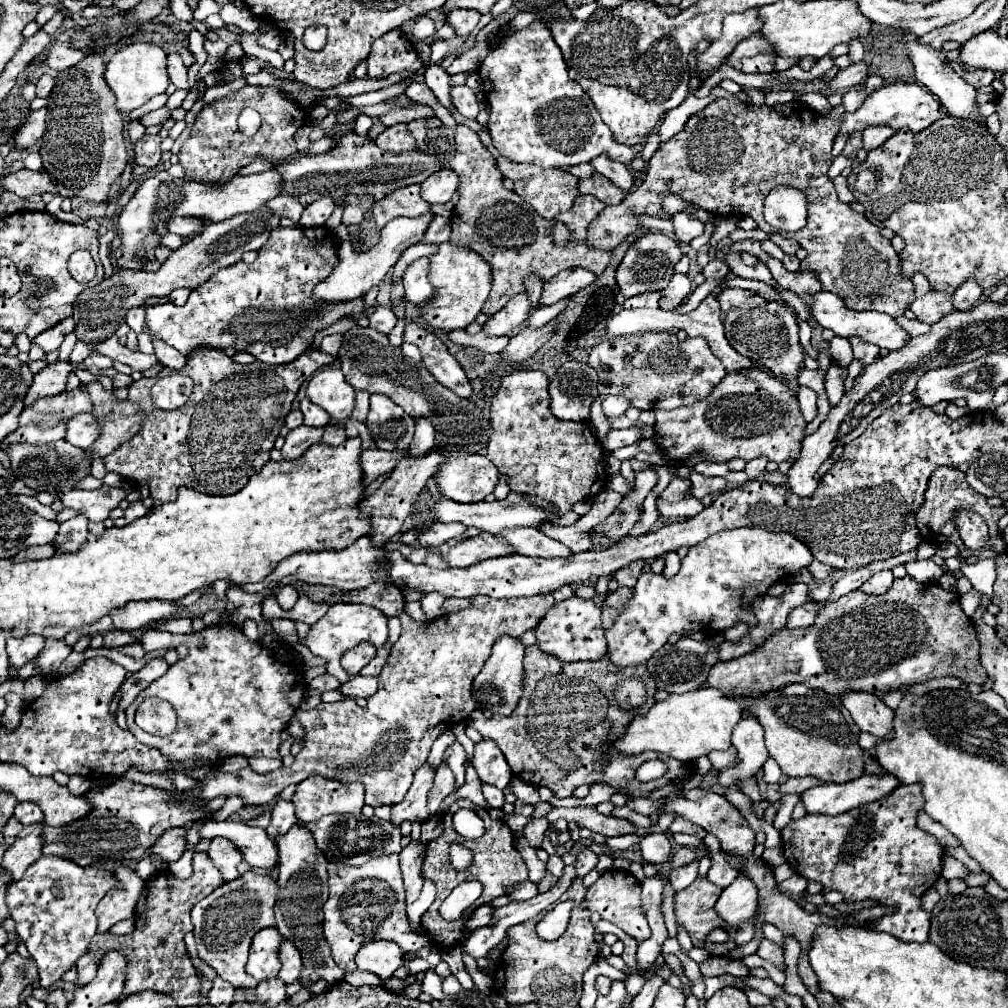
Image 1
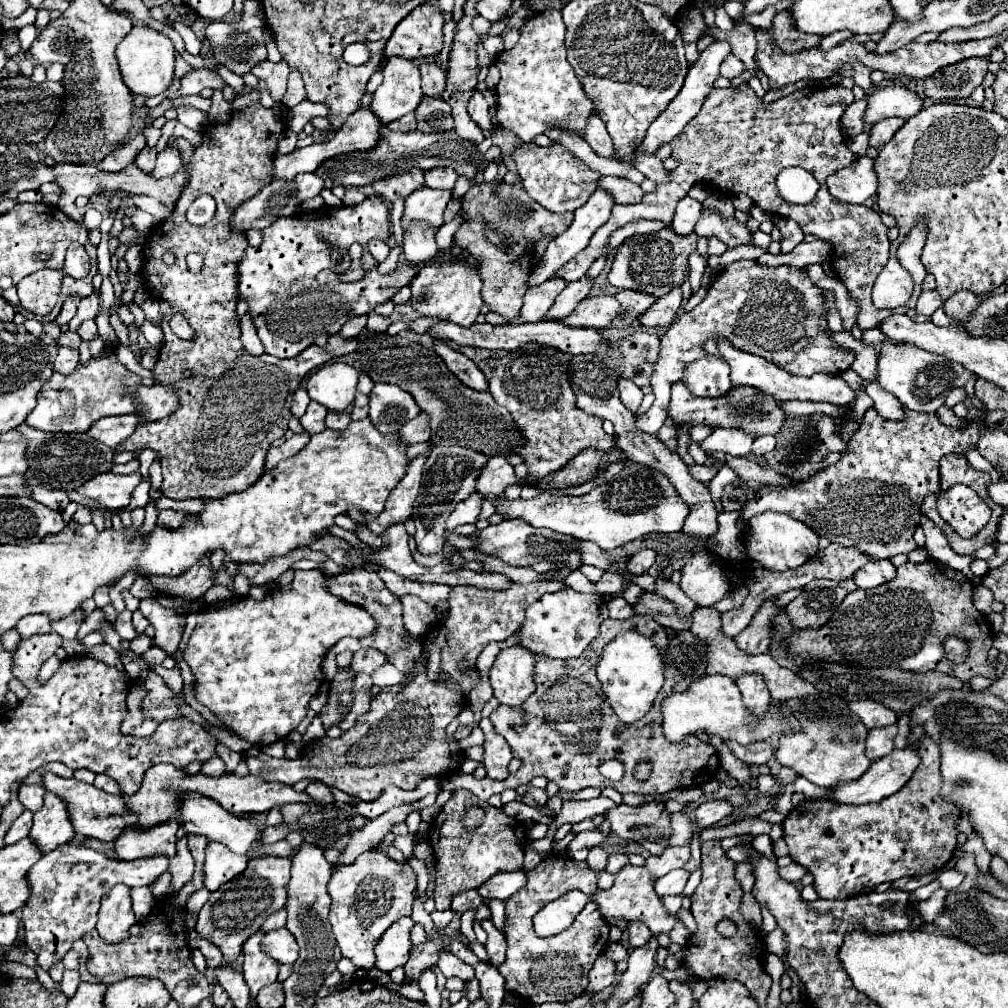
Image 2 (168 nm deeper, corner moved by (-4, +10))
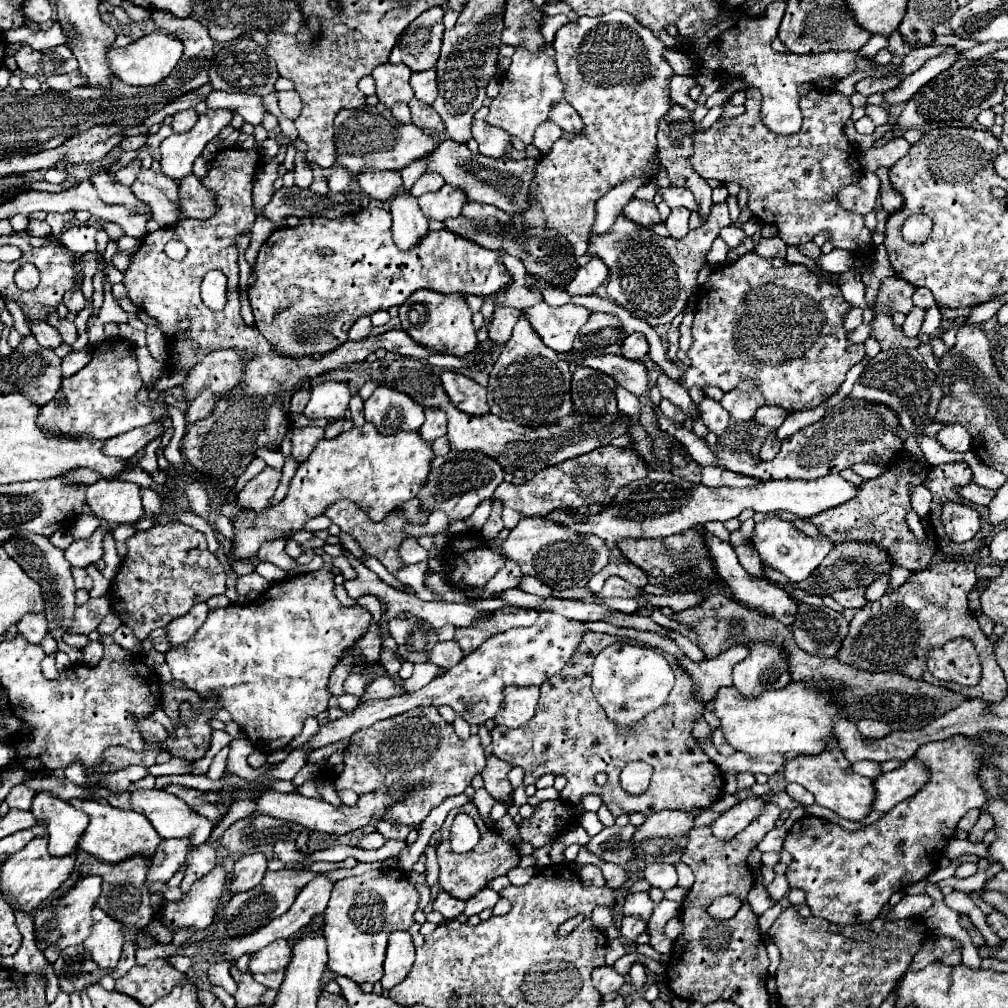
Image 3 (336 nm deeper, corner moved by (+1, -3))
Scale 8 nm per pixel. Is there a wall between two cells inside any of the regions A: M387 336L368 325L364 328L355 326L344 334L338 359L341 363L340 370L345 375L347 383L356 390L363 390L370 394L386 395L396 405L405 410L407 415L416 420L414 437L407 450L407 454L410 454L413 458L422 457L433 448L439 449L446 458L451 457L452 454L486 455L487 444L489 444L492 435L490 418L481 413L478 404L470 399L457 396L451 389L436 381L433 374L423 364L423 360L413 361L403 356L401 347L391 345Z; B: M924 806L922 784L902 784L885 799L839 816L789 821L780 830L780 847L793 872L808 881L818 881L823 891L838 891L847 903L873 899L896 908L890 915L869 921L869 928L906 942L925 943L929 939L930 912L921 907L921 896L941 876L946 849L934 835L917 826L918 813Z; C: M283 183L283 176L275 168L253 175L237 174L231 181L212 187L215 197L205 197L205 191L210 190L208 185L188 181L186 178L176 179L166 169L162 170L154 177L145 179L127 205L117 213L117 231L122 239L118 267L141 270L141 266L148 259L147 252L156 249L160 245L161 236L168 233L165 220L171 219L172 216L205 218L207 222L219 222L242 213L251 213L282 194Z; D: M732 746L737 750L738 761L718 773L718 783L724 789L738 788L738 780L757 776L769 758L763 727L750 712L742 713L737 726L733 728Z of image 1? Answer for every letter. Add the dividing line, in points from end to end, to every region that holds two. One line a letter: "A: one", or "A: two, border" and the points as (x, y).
A: two, border (416, 420), (425, 417), (431, 422), (435, 429), (435, 440), (433, 442), (435, 447)
B: one
C: one
D: one

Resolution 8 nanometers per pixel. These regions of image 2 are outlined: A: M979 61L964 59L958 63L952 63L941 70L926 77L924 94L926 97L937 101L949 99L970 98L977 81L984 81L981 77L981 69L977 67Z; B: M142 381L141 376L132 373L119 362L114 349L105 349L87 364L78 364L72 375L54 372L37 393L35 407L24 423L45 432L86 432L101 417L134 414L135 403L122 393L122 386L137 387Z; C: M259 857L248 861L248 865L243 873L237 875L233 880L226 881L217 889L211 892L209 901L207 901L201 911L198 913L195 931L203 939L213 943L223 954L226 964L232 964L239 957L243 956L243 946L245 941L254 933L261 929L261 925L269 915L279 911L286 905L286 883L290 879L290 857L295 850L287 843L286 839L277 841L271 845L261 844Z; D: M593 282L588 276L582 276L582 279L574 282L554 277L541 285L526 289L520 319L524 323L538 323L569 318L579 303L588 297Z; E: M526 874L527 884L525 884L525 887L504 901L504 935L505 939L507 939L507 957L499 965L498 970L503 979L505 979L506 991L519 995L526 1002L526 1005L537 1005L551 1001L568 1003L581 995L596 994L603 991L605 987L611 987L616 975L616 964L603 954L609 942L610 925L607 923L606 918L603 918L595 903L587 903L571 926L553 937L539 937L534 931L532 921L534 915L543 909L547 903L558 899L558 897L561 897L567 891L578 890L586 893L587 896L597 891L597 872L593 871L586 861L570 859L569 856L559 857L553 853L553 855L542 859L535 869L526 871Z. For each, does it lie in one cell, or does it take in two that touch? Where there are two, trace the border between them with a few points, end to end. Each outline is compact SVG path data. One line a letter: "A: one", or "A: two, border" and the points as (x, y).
A: one
B: one
C: two, border (260, 857), (262, 855), (289, 857)
D: two, border (569, 282), (554, 298), (552, 305), (544, 314), (544, 319)
E: two, border (602, 954), (592, 963), (588, 971), (588, 983), (582, 994)

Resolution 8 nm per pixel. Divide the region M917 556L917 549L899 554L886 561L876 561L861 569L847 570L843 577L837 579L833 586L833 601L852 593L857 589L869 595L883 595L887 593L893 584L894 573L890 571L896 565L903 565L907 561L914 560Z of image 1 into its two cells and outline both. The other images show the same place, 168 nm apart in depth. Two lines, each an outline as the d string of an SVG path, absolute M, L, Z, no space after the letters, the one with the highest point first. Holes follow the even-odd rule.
M912 549L909 552L899 554L886 561L876 561L876 563L869 564L861 569L847 570L843 577L837 579L833 586L833 601L837 601L841 597L860 589L861 585L870 579L873 574L883 570L891 570L896 565L903 565L907 561L914 560L917 556L917 549Z
M879 571L861 585L860 591L869 595L883 595L884 593L887 593L895 579L896 577L894 577L892 571Z

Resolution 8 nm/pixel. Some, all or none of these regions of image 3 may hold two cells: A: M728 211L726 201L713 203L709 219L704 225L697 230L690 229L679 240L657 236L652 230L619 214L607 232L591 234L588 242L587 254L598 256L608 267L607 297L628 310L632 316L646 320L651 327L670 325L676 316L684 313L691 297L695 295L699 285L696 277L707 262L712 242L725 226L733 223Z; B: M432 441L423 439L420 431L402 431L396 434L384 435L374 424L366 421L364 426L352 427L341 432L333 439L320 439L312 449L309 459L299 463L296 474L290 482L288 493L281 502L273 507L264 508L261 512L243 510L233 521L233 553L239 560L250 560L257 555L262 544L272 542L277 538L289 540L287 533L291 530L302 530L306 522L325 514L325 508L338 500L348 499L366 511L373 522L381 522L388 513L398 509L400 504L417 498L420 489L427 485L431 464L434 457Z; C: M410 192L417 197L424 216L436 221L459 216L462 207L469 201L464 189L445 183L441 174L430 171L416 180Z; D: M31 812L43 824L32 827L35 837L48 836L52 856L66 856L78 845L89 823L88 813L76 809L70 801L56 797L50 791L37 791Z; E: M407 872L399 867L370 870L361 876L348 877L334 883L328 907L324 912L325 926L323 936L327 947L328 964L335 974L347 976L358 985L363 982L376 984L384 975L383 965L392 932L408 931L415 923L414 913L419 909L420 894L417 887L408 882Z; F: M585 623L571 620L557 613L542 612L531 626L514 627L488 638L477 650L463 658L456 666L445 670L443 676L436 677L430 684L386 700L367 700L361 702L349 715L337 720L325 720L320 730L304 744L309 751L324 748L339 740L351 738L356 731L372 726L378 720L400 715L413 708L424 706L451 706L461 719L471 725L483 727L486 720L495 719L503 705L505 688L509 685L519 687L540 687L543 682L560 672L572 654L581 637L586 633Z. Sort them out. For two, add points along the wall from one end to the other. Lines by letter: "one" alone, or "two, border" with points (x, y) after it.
A: one
B: one
C: two, border (444, 182), (436, 191), (423, 193), (417, 197)
D: one
E: one
F: one

